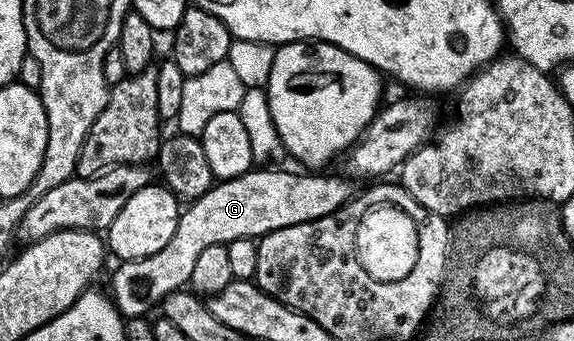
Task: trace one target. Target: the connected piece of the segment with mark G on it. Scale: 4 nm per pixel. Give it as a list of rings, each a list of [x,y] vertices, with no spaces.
[[[254,168],[243,176],[218,181],[203,196],[192,199],[180,211],[175,236],[146,258],[131,258],[120,263],[107,285],[108,293],[122,318],[144,318],[149,309],[160,307],[171,292],[188,287],[195,263],[205,249],[228,246],[231,240],[260,240],[265,234],[292,225],[319,220],[343,208],[355,196],[352,177],[344,173],[301,172],[292,174],[286,168]]]

